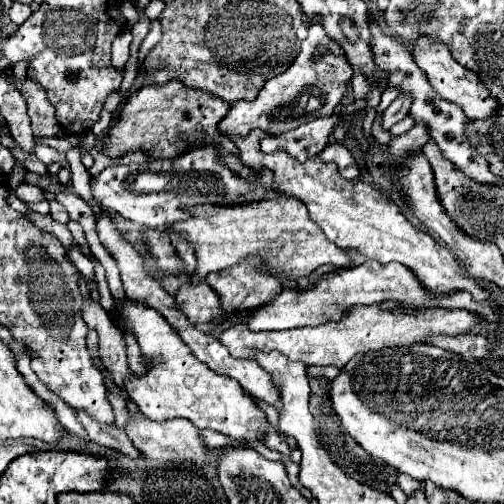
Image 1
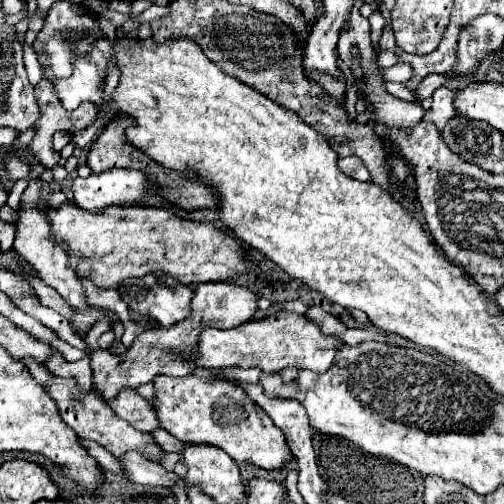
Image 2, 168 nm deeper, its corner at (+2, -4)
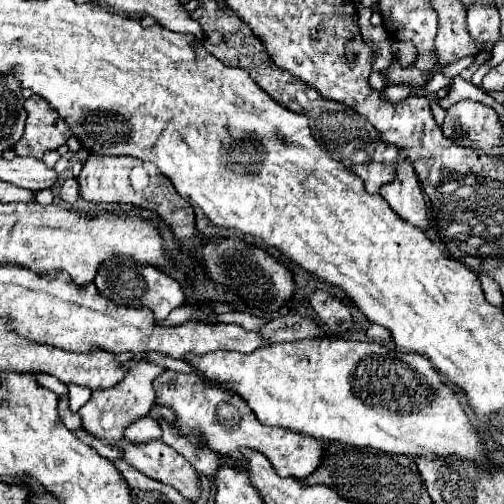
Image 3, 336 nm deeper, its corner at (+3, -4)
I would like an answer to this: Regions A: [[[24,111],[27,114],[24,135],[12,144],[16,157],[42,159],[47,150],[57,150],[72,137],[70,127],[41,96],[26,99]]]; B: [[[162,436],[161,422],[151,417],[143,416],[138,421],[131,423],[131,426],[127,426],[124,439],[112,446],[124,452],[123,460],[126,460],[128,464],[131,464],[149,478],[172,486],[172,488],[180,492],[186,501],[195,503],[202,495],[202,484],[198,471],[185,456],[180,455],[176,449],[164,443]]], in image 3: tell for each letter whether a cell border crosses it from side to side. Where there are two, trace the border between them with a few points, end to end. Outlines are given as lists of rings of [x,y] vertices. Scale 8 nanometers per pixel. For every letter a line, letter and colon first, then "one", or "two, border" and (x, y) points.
A: one
B: two, border (124, 439), (132, 443), (161, 439)

